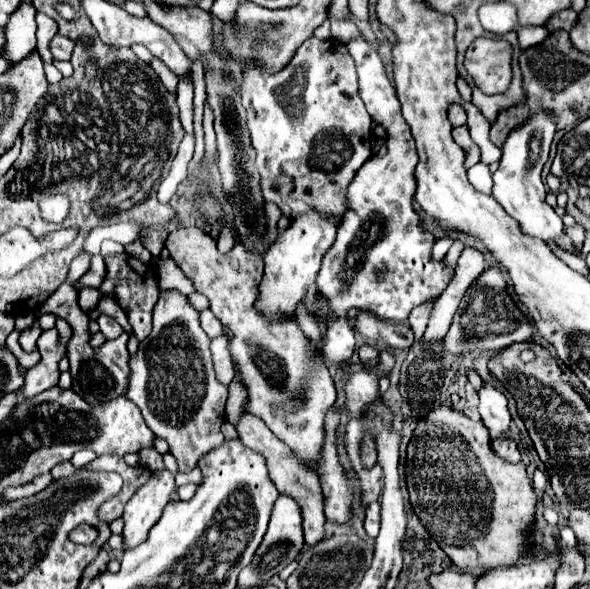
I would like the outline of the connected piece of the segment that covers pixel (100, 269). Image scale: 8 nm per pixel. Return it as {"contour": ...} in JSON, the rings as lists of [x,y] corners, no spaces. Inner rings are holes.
{"contour":[[[97,254],[97,256],[93,256],[93,264],[91,264],[89,272],[80,279],[77,291],[85,288],[85,286],[89,286],[89,288],[99,288],[101,282],[103,282],[103,278],[105,278],[105,262],[103,262],[103,258]]]}

